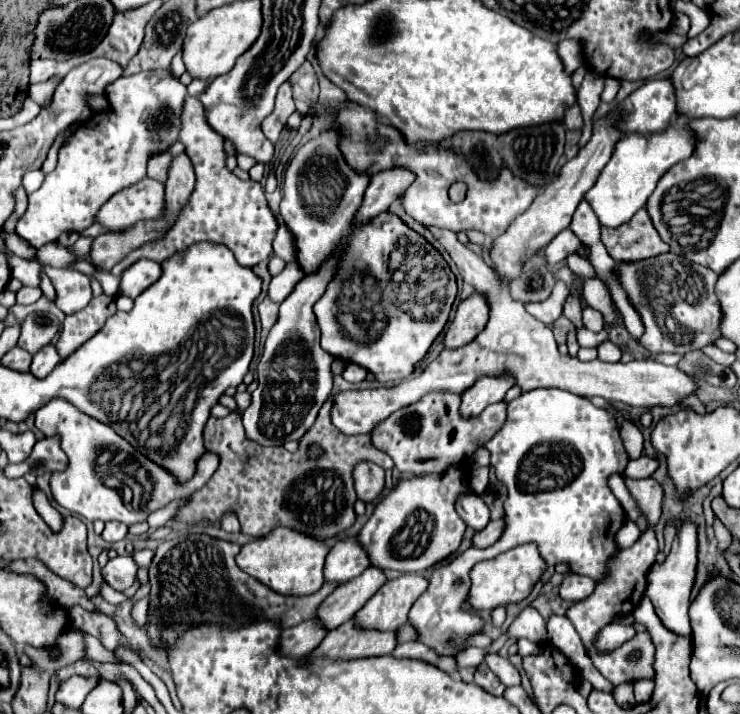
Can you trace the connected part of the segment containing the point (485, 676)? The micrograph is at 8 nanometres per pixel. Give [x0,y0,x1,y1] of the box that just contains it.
[474,663,506,695]

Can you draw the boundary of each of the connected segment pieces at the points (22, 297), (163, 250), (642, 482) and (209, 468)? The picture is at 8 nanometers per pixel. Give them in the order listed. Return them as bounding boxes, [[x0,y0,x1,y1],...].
[[16,287,42,305],[112,97,276,277],[624,477,664,527],[36,399,220,525]]

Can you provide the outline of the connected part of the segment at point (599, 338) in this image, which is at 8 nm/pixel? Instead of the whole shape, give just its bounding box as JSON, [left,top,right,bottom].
[577,329,609,348]

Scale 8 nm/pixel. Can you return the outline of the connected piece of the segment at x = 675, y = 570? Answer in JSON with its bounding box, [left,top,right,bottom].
[646,521,698,635]

